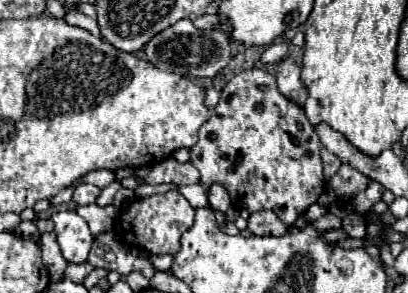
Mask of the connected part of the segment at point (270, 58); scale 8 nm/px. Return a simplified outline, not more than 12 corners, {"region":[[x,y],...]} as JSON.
{"region":[[287,41],[271,44],[261,55],[265,65],[279,63],[288,51]]}

